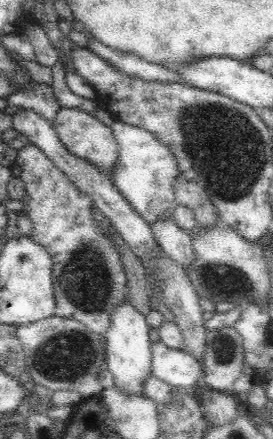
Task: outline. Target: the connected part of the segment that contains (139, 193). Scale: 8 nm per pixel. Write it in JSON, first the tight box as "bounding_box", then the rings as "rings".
{"bounding_box":[110,120,180,226],"rings":[[[114,120],[110,128],[119,146],[118,158],[111,170],[114,186],[148,225],[154,226],[155,222],[172,217],[179,205],[175,182],[180,176],[173,154],[152,133],[144,129],[118,120]]]}

